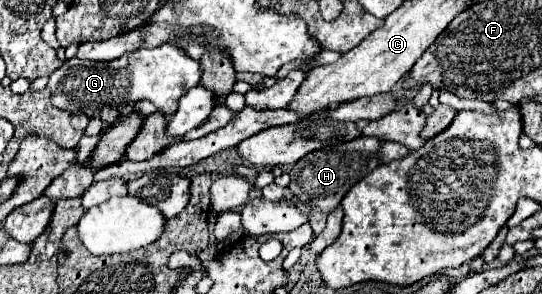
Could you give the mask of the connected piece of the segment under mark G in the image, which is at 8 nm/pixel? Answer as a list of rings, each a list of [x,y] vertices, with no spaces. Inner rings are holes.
[[[172,43],[154,47],[154,49],[136,49],[132,53],[124,53],[122,57],[110,63],[94,63],[82,61],[78,57],[66,59],[62,67],[58,67],[50,79],[48,89],[52,93],[52,105],[68,111],[82,113],[84,109],[104,109],[114,107],[120,109],[126,103],[148,99],[156,105],[158,111],[166,115],[174,115],[178,109],[178,99],[200,83],[200,67],[198,61],[190,59]]]

